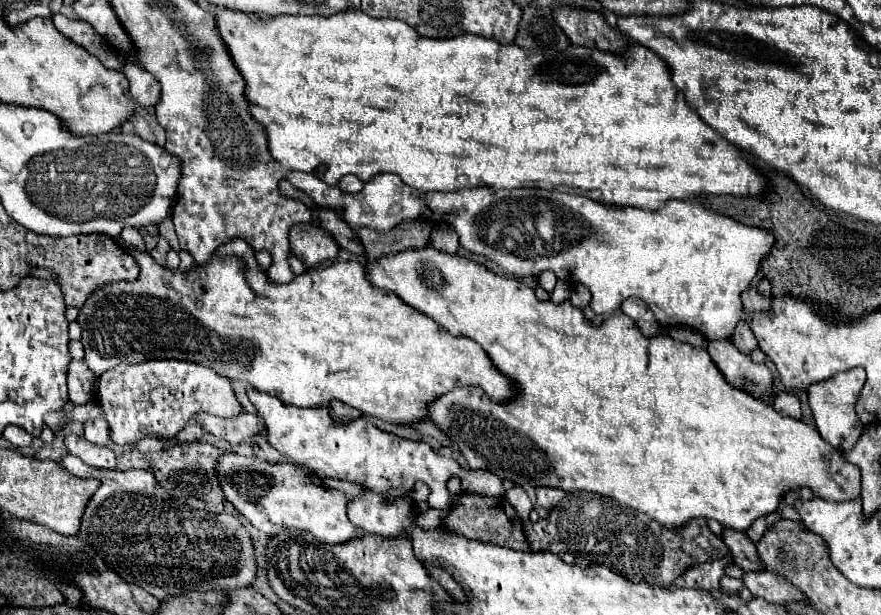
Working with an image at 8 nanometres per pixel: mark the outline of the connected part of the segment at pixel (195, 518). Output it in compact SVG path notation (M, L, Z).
M63 456L61 466L69 470L69 474L77 478L97 478L101 484L93 498L89 500L79 538L87 546L93 546L97 554L105 560L109 568L113 568L123 580L141 586L155 598L173 596L179 592L231 592L235 588L249 586L255 578L255 560L253 560L253 544L249 532L245 530L243 518L235 514L209 514L205 510L195 510L179 504L167 490L159 488L151 470L99 470L83 464L75 456Z

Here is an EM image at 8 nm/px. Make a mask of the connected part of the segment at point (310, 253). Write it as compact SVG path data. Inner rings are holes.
M297 224L289 232L293 254L307 266L313 268L325 260L335 260L339 246L333 242L325 230L319 230L317 224Z

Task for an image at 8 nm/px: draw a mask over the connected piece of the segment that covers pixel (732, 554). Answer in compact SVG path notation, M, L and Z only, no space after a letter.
M723 528L721 540L729 548L729 558L733 560L733 564L737 564L743 572L761 570L761 564L757 562L755 546L745 532L733 530L733 528Z

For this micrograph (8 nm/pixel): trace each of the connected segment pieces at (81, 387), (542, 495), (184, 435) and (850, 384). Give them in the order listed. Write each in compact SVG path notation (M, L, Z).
M71 362L67 370L67 388L71 404L85 404L95 398L97 378L85 370L85 362Z
M537 488L535 492L537 492L537 504L547 510L553 508L565 496L565 492L559 488Z
M189 422L189 426L177 434L177 440L179 442L195 442L201 438L201 434L203 434L203 430L199 428L199 424Z
M853 368L849 372L835 374L833 378L825 380L825 382L813 384L807 390L809 406L811 406L815 426L821 434L821 438L841 452L851 450L853 444L859 440L859 436L863 432L863 424L861 424L861 420L857 418L857 412L855 412L855 404L857 404L861 390L863 390L863 384L865 384L865 370Z

